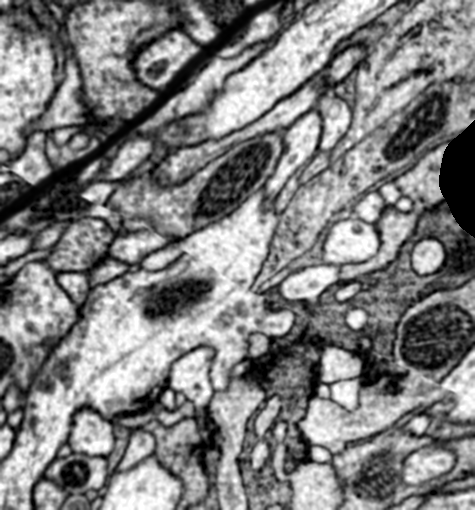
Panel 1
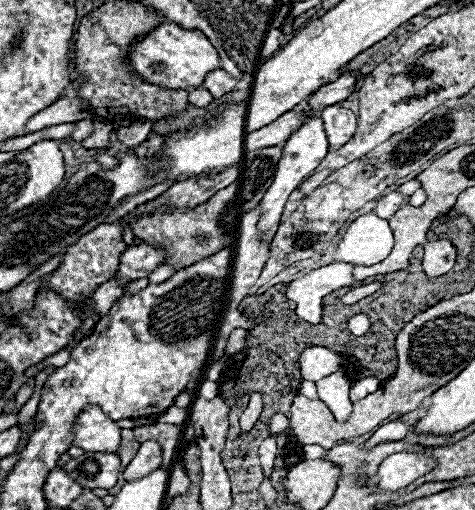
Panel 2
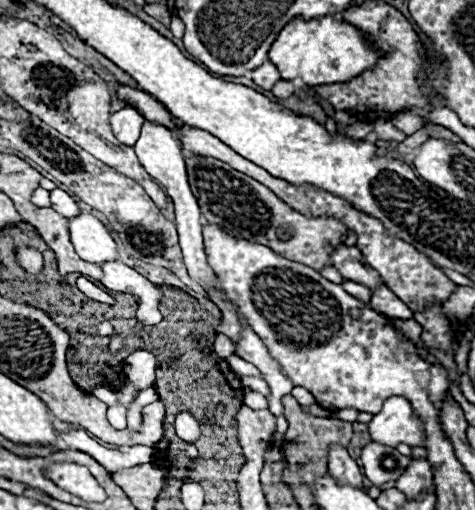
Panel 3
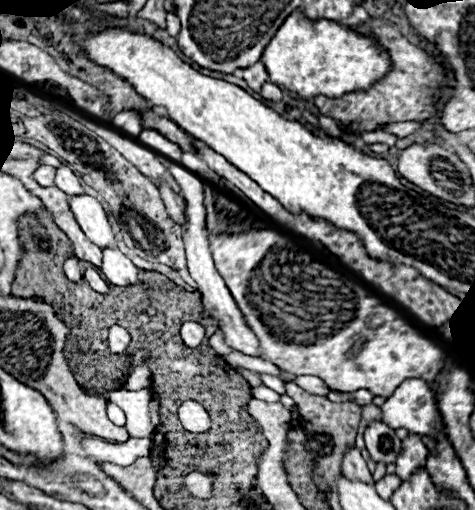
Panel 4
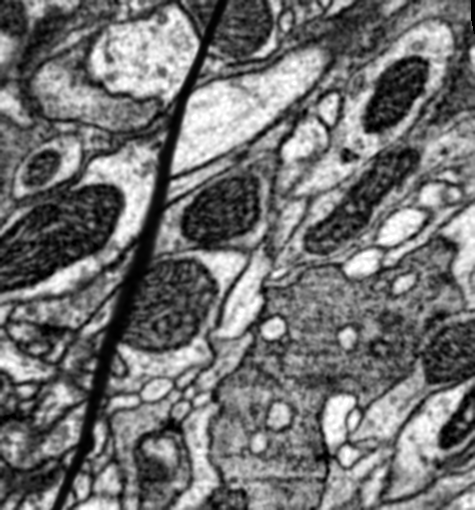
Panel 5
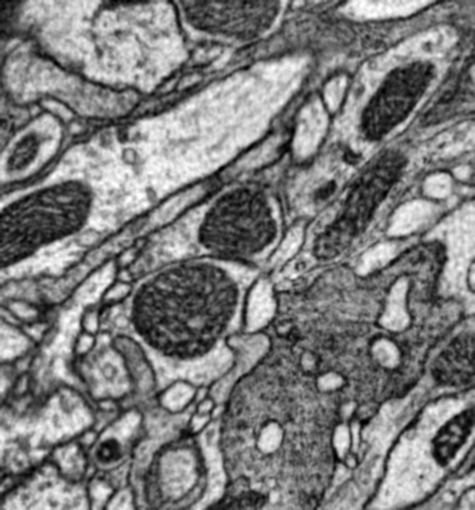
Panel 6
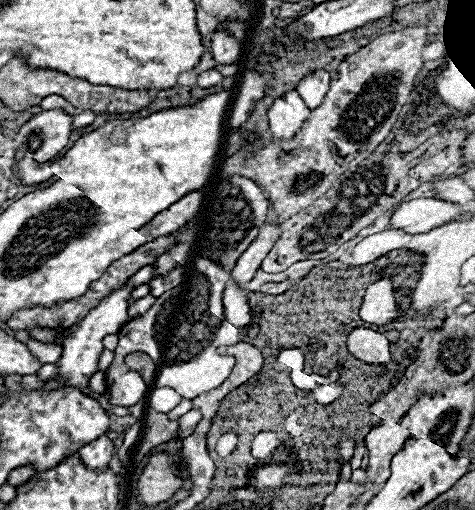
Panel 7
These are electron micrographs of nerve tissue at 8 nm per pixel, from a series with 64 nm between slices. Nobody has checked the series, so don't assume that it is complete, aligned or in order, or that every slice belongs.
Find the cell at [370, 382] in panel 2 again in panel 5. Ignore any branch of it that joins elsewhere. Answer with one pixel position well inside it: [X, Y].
[334, 419]

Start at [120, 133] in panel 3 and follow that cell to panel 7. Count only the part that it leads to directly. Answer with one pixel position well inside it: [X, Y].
[311, 87]

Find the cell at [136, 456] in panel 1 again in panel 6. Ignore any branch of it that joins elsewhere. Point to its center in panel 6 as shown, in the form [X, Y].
[122, 505]

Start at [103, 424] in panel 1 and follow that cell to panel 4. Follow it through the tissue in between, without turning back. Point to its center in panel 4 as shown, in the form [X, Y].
[408, 405]

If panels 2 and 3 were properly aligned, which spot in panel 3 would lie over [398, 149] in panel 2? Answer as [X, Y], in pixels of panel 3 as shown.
[67, 152]

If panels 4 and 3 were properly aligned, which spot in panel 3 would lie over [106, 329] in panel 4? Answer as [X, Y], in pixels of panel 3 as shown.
[102, 334]

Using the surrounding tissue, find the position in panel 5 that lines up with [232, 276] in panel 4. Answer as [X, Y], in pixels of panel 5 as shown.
[227, 274]

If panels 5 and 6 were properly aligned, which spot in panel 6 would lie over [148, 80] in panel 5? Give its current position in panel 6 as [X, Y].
[130, 70]

